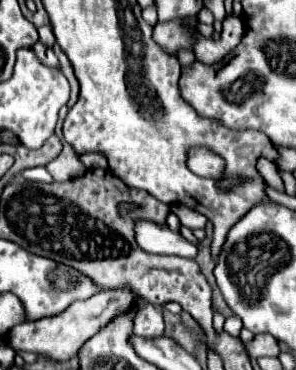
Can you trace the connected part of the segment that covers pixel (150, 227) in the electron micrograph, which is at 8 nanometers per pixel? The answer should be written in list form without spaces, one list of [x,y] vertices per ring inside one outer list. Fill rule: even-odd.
[[[147,219],[135,221],[135,241],[143,251],[153,255],[177,255],[189,259],[197,255],[197,247],[181,237],[181,233],[175,233],[167,225],[159,225]]]

